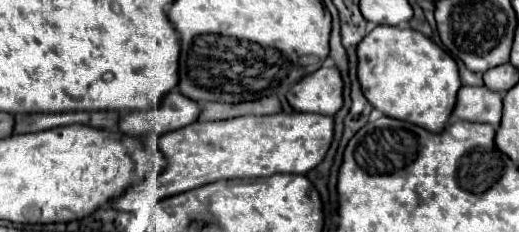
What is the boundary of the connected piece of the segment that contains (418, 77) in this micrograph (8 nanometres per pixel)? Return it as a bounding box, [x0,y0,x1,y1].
[356,26,462,132]

